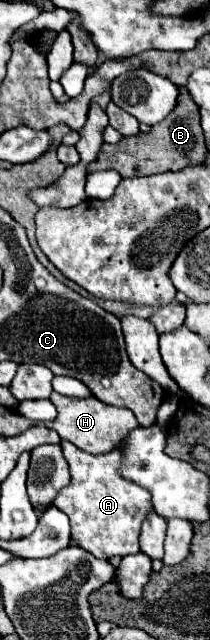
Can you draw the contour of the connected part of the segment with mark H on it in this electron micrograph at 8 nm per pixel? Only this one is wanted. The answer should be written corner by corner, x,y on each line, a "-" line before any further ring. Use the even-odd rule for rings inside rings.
53,391
51,399
53,399
53,405
57,405
57,419
53,423
41,423
41,425
55,429
61,439
71,441
75,447
79,447
81,451
87,451
91,455
101,455
101,453
109,453
113,449
117,449
117,445
125,439
129,429
137,427
137,421
129,409
101,403
95,397
71,399
71,397
65,397
65,395
59,395

